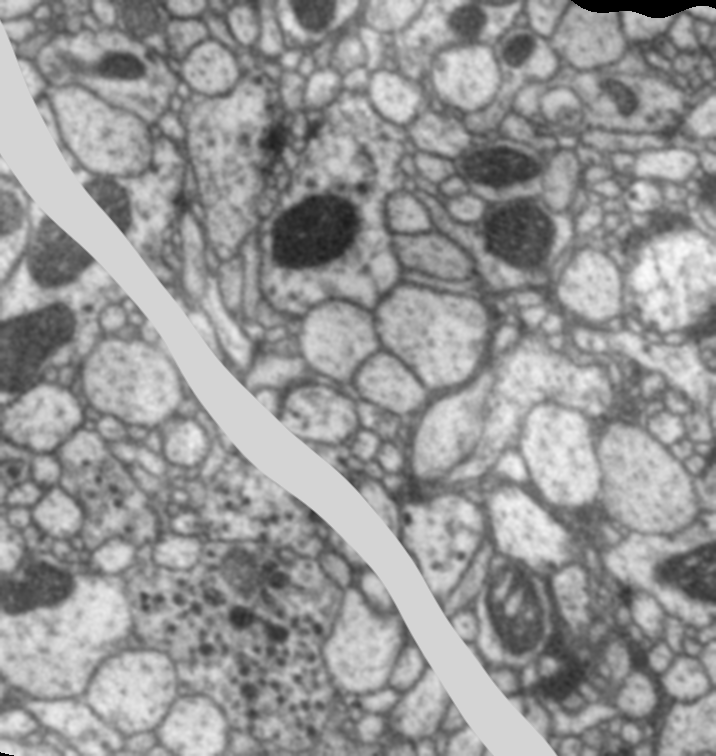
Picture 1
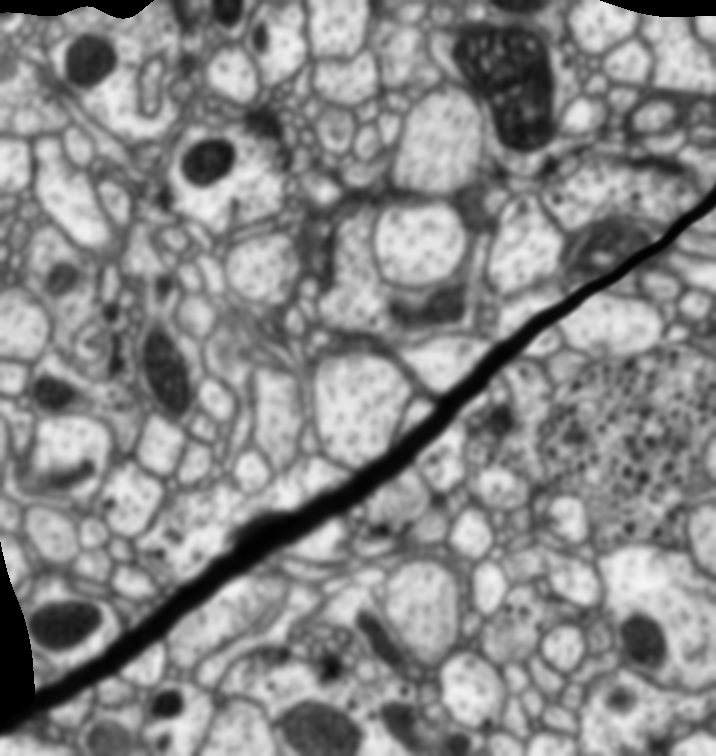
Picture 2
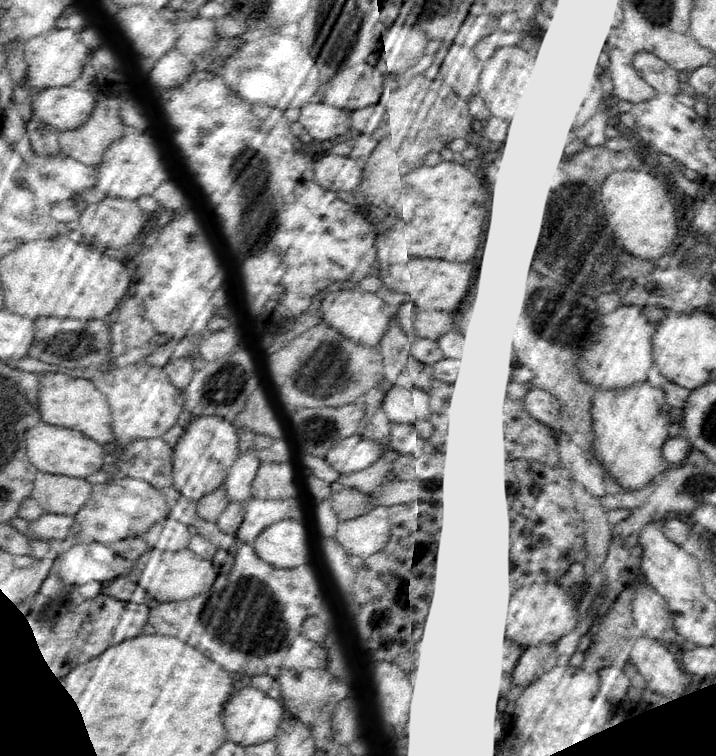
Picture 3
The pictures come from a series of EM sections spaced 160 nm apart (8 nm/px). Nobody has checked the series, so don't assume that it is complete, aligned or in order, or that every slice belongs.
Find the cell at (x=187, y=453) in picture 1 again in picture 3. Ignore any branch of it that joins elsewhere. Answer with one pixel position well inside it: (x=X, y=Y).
(x=351, y=454)

